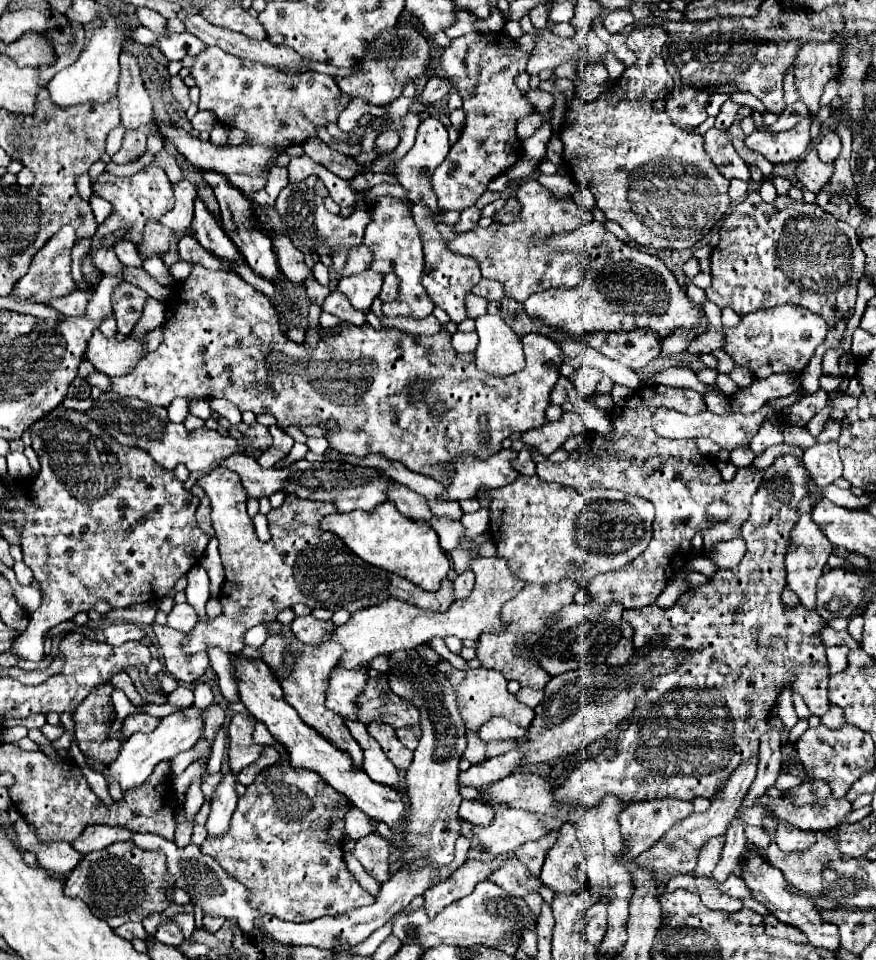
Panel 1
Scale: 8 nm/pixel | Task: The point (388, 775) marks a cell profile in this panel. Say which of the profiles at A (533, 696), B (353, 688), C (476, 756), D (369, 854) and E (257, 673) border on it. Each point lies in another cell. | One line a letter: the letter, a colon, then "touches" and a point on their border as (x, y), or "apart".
A: apart
B: touches (351, 719)
C: apart
D: apart
E: touches (377, 782)

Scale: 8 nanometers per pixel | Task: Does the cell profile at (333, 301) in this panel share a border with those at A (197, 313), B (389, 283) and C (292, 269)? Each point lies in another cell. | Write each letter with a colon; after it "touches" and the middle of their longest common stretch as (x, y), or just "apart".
A: touches (354, 324)
B: apart
C: apart

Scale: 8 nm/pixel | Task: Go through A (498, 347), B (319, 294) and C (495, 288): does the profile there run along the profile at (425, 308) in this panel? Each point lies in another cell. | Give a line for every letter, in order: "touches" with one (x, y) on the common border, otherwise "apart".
A: apart
B: apart
C: apart

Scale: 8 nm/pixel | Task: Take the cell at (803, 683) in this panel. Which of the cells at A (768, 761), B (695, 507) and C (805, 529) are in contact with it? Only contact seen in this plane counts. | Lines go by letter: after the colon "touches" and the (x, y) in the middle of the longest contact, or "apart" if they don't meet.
A: touches (762, 734)
B: touches (750, 503)
C: touches (786, 551)

